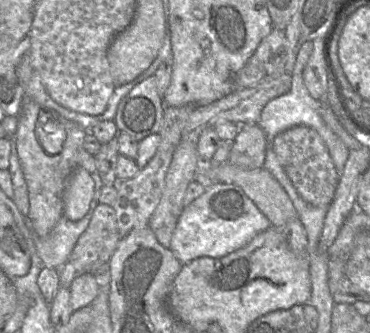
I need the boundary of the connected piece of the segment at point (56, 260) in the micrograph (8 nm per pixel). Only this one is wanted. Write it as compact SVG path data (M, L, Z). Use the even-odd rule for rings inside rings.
M98 170L92 174L92 177L95 181L95 192L89 211L83 218L72 221L65 215L62 216L51 233L43 239L33 233L33 243L37 254L43 260L44 267L61 269L69 260L79 237L88 227L94 210L100 203L99 197L105 185Z

